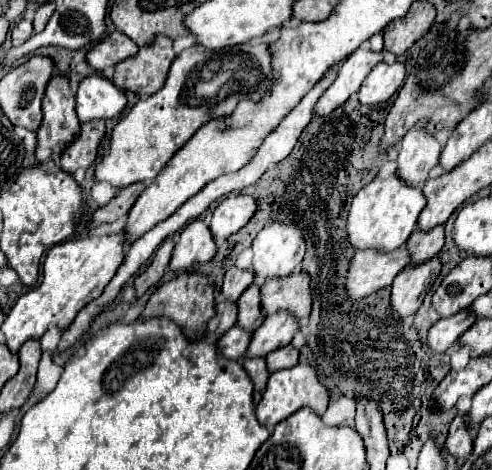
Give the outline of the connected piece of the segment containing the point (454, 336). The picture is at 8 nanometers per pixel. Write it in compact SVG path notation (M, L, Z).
M464 308L448 318L440 318L430 328L426 346L430 346L434 352L446 352L474 322L476 322L476 316L470 312L470 308Z

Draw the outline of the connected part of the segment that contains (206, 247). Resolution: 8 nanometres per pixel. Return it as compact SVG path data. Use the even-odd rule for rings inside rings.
M202 218L192 220L180 232L180 240L174 246L170 270L188 272L200 264L206 264L216 256L216 242L208 224Z

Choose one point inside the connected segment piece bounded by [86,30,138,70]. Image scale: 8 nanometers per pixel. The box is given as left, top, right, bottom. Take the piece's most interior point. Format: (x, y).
(115, 46)

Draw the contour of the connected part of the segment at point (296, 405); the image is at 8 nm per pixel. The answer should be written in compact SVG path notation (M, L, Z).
M298 362L292 368L284 368L284 370L276 370L270 374L266 392L262 396L262 400L256 406L256 418L260 424L264 424L266 428L274 428L278 422L282 422L284 418L288 418L290 414L294 414L296 410L310 406L316 414L324 414L330 402L330 394L328 388L318 380L316 370L308 364L308 362Z

